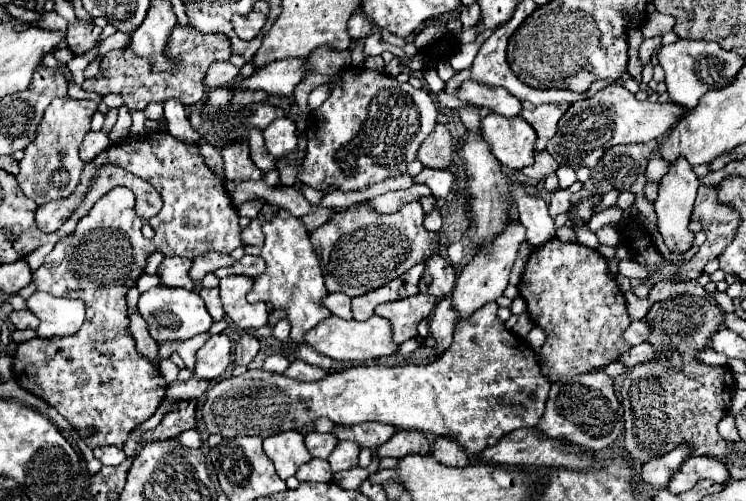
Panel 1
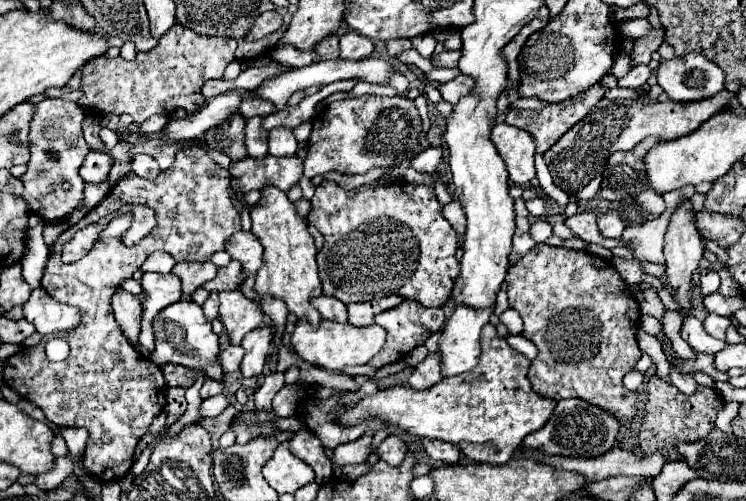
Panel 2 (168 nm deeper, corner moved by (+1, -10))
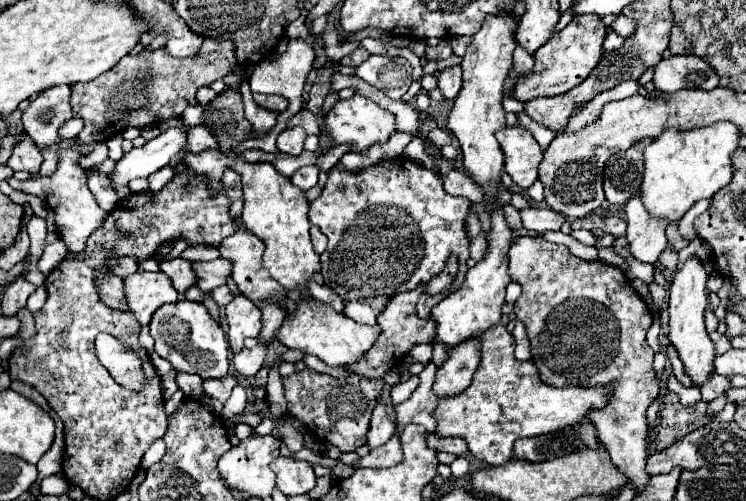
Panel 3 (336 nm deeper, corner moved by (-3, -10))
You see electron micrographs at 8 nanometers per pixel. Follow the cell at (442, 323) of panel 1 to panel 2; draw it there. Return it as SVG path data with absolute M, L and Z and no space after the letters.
M431 353L427 355L411 373L409 377L409 387L421 391L421 389L429 389L435 383L439 383L443 379L441 375L441 355L439 353Z

